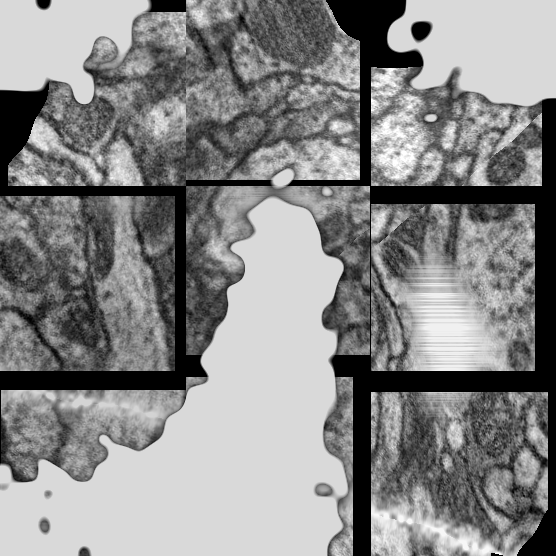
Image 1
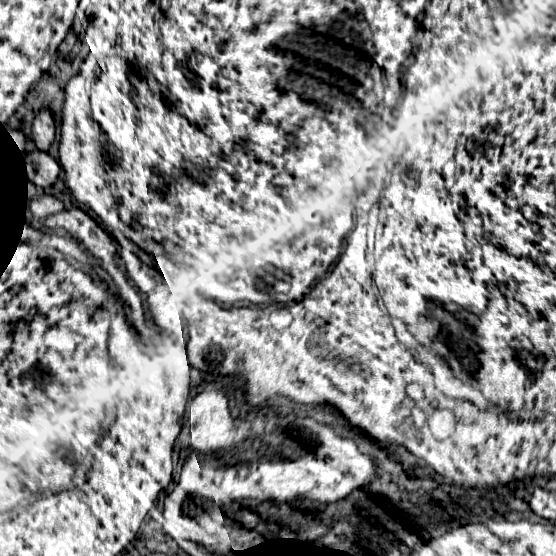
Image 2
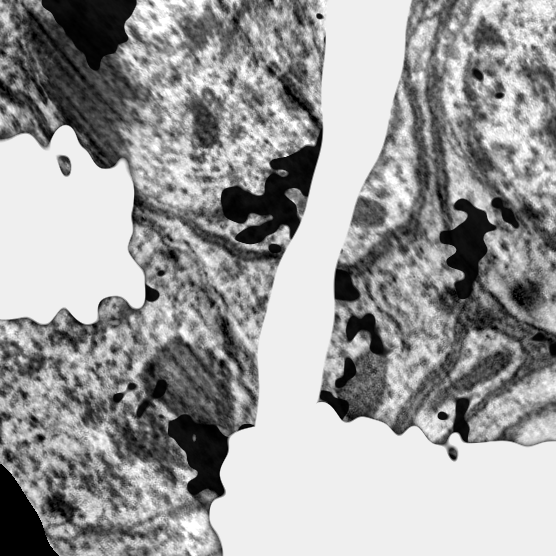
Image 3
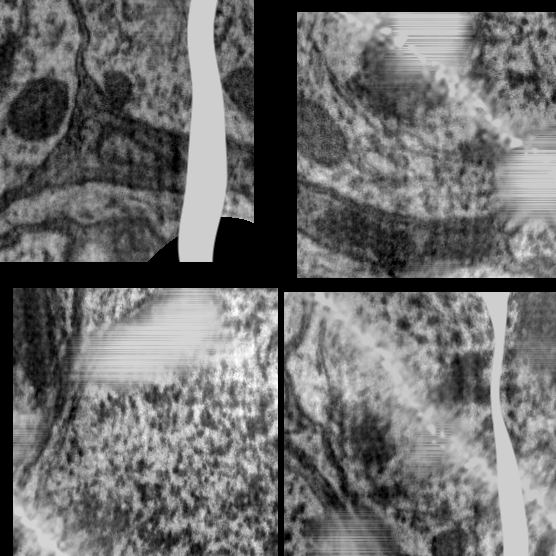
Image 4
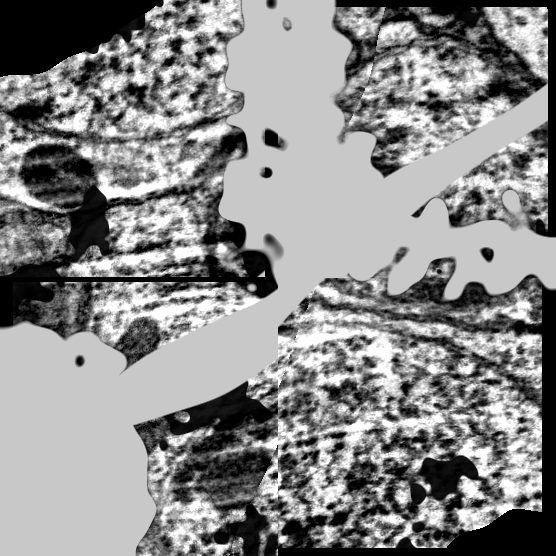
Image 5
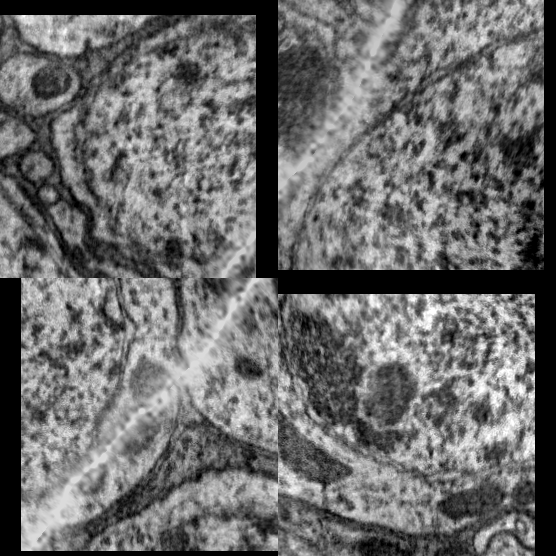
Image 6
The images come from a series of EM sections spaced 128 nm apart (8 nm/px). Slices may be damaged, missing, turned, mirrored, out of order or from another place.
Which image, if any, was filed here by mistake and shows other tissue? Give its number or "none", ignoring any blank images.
1

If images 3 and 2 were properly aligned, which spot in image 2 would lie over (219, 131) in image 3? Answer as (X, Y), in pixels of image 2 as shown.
(245, 162)

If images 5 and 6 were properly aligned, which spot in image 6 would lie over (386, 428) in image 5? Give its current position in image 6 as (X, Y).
(431, 220)

